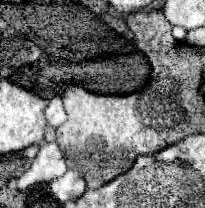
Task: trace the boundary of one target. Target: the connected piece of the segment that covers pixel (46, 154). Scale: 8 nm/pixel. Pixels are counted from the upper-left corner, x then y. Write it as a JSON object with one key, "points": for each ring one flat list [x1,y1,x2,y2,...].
{"points":[[56,141,42,143,40,151,38,151,34,163,32,163,32,167,20,179,16,179,16,189,24,192,30,185,50,183,52,179,64,175,66,169,68,167,66,167,64,151,60,149,60,145]]}

